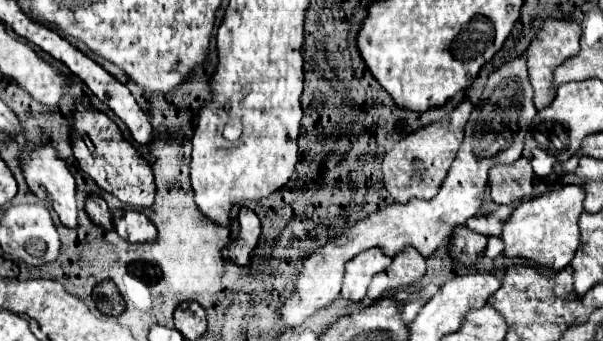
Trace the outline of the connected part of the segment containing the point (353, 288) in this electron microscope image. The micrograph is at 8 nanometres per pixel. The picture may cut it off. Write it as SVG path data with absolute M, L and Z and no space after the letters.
M366 250L366 252L358 254L354 260L350 260L346 264L340 296L346 300L360 302L366 296L366 288L368 288L370 280L378 272L386 270L386 266L390 266L390 262L392 262L392 258L386 258L382 254L382 250Z

